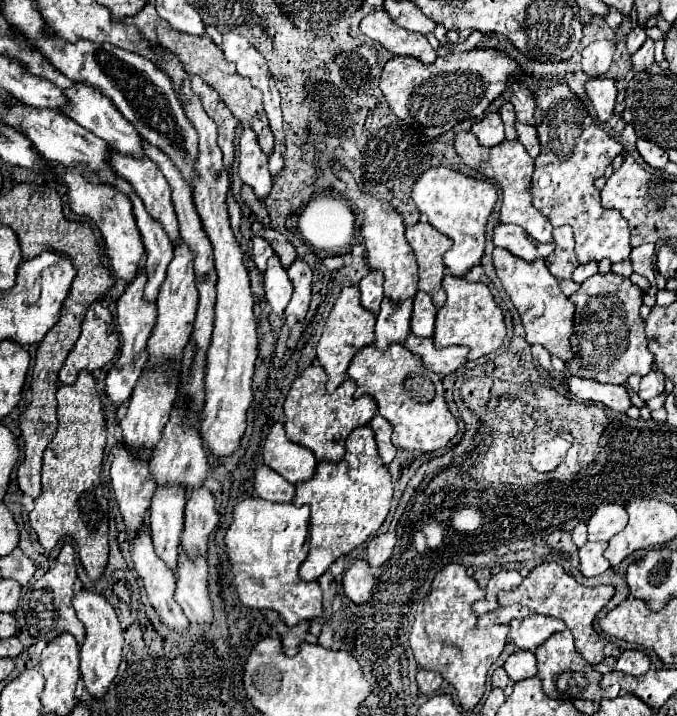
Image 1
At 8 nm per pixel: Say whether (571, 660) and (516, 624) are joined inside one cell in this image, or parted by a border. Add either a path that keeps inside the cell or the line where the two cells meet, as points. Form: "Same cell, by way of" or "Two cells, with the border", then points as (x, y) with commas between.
Two cells, with the border (534, 651), (551, 635), (565, 631), (567, 628)

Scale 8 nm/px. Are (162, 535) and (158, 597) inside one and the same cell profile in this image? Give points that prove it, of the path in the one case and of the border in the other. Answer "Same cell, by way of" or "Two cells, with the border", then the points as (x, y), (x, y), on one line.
Two cells, with the border (147, 529), (150, 530), (152, 544), (155, 548), (155, 553), (160, 557), (160, 560), (163, 560), (167, 564), (167, 567), (174, 574), (177, 575)

